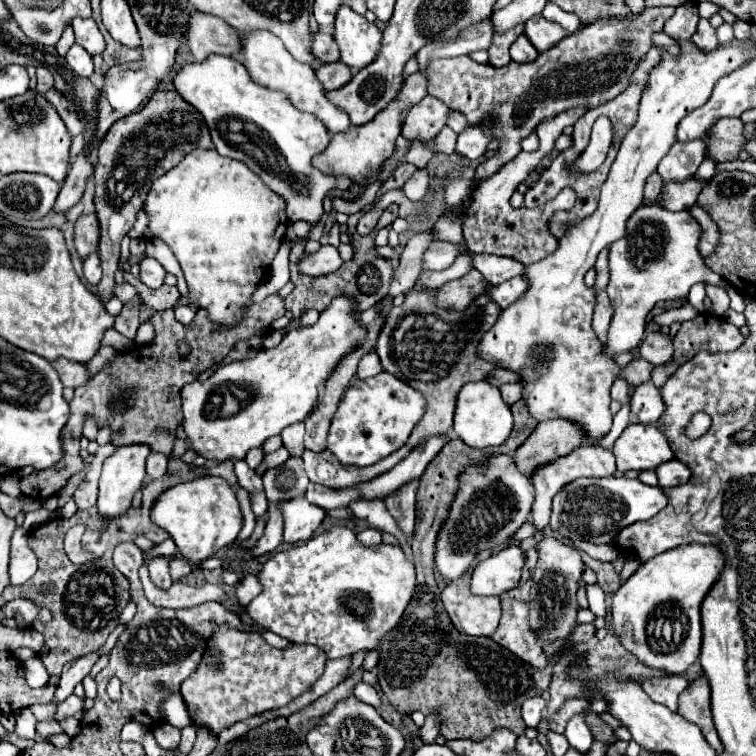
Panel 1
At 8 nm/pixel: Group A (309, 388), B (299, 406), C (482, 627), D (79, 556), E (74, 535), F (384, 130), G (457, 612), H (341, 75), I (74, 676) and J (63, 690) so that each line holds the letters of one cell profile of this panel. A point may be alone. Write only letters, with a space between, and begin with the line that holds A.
A B
C G
D E
F
H
I J

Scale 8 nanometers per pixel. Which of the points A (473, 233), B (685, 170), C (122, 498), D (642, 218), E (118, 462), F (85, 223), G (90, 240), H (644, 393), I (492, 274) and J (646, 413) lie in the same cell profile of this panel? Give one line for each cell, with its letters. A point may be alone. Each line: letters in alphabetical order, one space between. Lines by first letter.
A
B
C E
D
F G
H J
I

